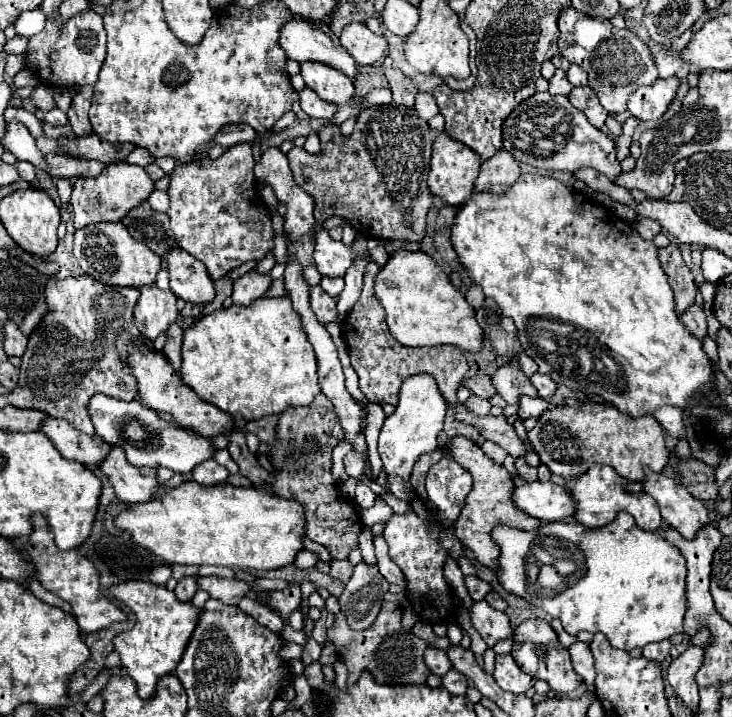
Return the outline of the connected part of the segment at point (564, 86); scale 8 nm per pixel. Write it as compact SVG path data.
M556 70L554 76L550 78L550 90L548 92L550 94L564 94L564 96L568 96L570 90L572 90L572 84L568 82L566 72L564 70Z

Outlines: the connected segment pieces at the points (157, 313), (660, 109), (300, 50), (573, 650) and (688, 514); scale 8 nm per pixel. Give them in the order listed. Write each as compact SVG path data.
M156 284L142 286L142 296L134 306L134 320L142 336L156 340L158 334L166 332L178 320L176 296L170 290L160 290Z
M670 76L670 78L658 78L650 86L638 88L628 100L630 114L636 116L638 120L662 118L670 102L676 98L678 86L680 86L680 80L676 76Z
M290 20L280 28L278 44L292 60L316 60L342 70L350 78L358 76L358 72L354 70L354 60L340 46L338 38L330 34L330 28L326 24Z
M574 642L570 648L570 658L572 658L572 666L574 666L574 672L578 676L582 676L584 684L588 688L594 686L594 658L590 654L590 648L586 642Z
M646 470L644 492L658 502L662 520L674 526L684 538L694 538L694 534L710 522L706 506L698 498L692 498L684 486L680 486L672 470Z

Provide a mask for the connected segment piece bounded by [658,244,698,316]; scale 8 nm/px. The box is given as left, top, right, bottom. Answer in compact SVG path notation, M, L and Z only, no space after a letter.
M670 244L662 250L658 250L658 258L660 258L662 270L668 276L672 292L674 292L676 314L682 316L688 310L688 306L694 304L694 298L696 298L696 292L698 292L694 278L692 278L692 272L684 264L678 244Z

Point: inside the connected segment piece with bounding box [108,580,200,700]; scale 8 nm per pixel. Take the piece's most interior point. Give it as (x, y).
(163, 625)

